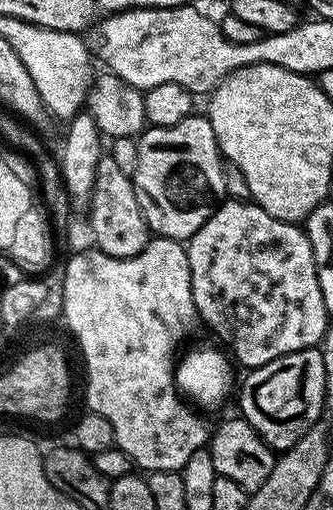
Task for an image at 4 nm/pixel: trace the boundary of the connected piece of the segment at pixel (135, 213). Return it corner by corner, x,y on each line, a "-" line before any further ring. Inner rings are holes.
108,156
102,157
98,165
96,184
92,184
90,193
89,214
93,245
108,256
131,258
144,252
151,240
152,233
136,198
136,188
133,187
131,175
125,174
121,168
116,168
116,160

